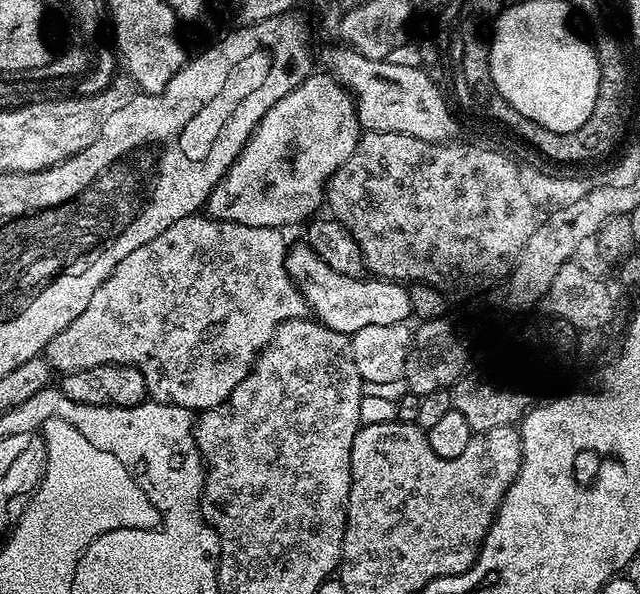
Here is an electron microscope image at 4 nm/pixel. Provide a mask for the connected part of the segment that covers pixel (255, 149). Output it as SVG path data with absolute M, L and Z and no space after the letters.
M322 72L311 74L265 113L237 160L209 192L205 206L208 216L239 222L243 226L283 229L285 225L293 225L307 216L310 218L311 213L322 208L327 182L352 157L361 136L359 116L349 117L347 109L343 109L343 101L331 101L327 93L337 81L328 72Z

